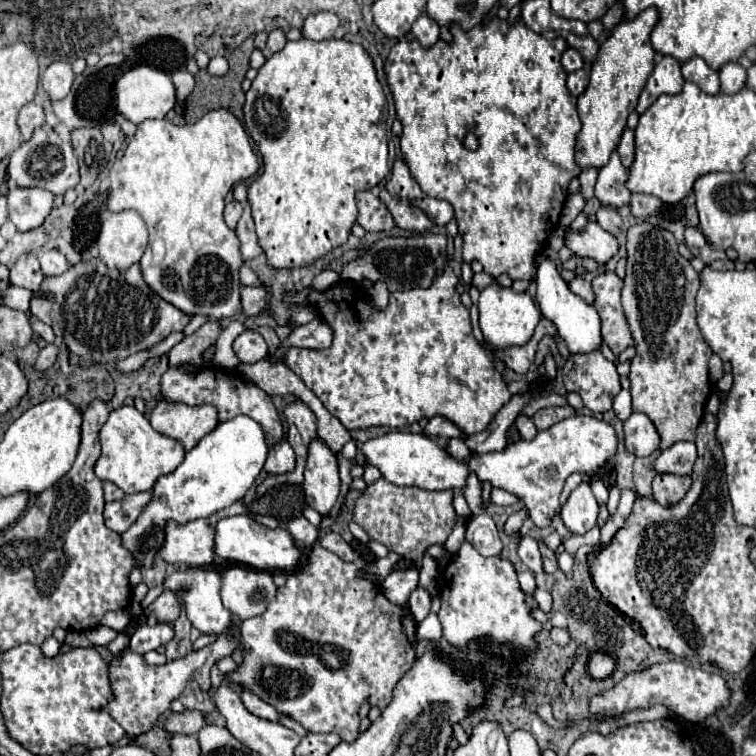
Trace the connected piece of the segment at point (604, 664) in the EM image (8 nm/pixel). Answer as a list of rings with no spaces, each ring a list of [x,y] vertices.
[[[594,653],[588,663],[588,671],[594,679],[604,679],[614,671],[614,659],[610,659],[604,653]]]

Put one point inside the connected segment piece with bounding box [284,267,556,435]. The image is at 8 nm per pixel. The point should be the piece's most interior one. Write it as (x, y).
(417, 358)

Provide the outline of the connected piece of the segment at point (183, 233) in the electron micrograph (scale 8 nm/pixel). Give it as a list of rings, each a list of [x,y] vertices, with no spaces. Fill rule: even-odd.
[[[214,109],[214,111],[208,111],[202,119],[198,119],[196,123],[192,125],[174,125],[172,121],[168,119],[146,119],[144,123],[138,125],[134,137],[130,139],[126,151],[124,151],[124,157],[114,161],[112,169],[110,169],[110,195],[108,195],[108,201],[106,201],[106,207],[108,211],[112,213],[118,213],[118,211],[126,211],[126,209],[132,209],[136,211],[146,227],[148,227],[148,233],[150,233],[150,239],[148,239],[148,249],[146,253],[142,255],[140,259],[140,269],[142,269],[142,277],[146,279],[148,287],[160,295],[162,299],[166,299],[168,303],[172,303],[174,307],[178,307],[182,313],[186,315],[206,315],[210,319],[224,319],[224,317],[232,317],[238,309],[240,309],[240,277],[238,277],[238,271],[242,267],[242,257],[240,257],[240,243],[238,243],[238,235],[234,229],[226,227],[224,223],[224,217],[222,217],[222,211],[224,211],[224,197],[226,193],[240,181],[256,175],[258,171],[258,159],[248,143],[248,137],[244,133],[244,127],[240,125],[240,121],[228,111],[228,109]]]

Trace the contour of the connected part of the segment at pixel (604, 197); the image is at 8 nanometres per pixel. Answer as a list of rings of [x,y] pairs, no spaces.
[[[614,151],[608,165],[598,171],[598,181],[594,195],[604,207],[624,207],[630,203],[630,191],[626,189],[626,177],[628,171],[622,167],[618,153]]]

